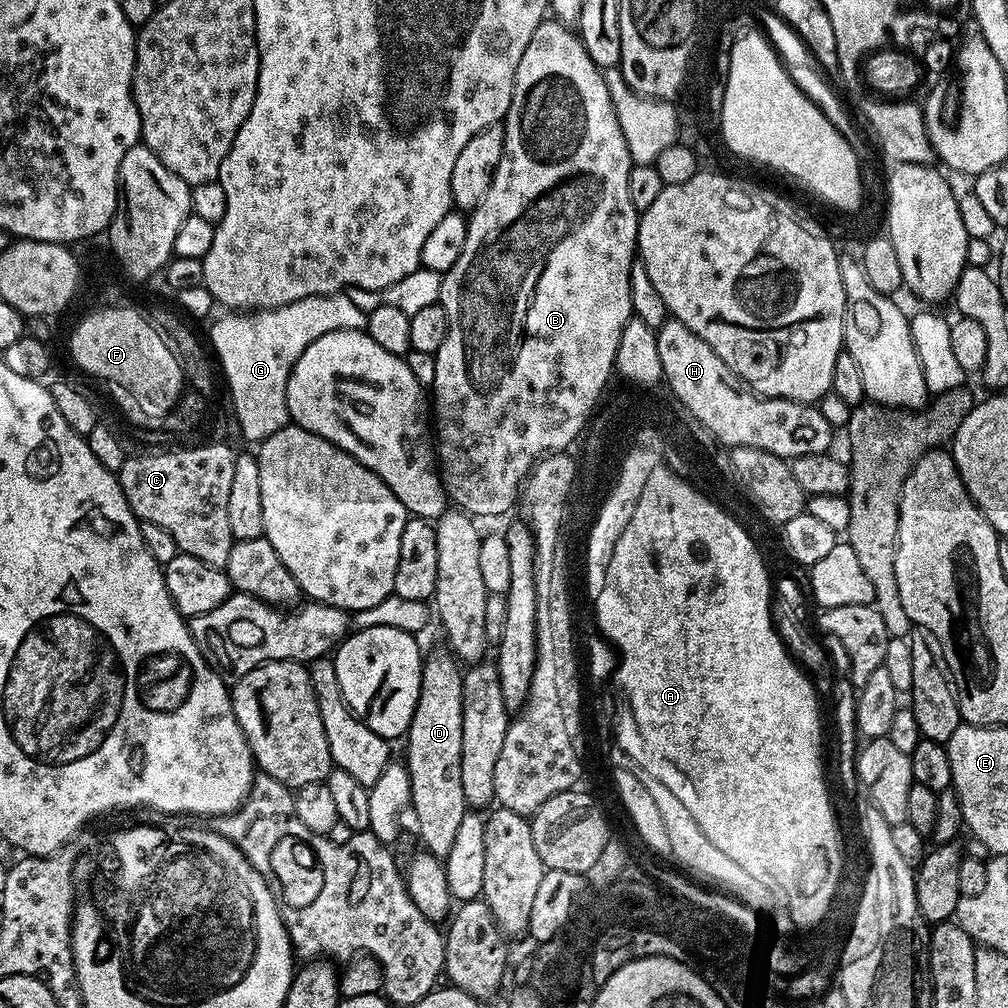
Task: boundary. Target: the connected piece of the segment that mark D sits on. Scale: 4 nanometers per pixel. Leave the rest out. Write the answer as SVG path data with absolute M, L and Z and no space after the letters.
M451 651L436 652L424 660L418 706L406 733L410 774L411 815L416 815L423 847L430 854L445 857L454 846L466 805L462 794L462 675L461 665Z

